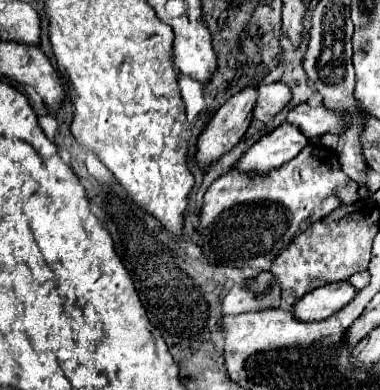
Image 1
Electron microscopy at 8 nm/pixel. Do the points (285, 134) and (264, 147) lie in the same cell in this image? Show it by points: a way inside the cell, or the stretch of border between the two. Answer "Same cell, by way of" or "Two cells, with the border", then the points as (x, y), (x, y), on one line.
Same cell, by way of (277, 145)

